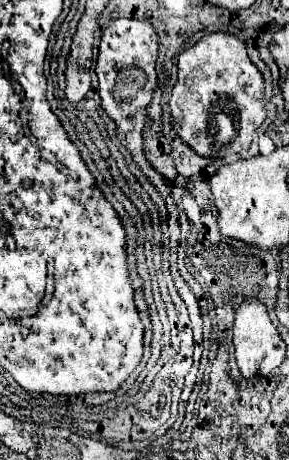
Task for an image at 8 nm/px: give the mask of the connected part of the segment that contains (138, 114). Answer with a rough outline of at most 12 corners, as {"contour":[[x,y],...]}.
{"contour":[[116,19],[98,45],[100,107],[122,145],[178,217],[170,187],[144,159],[156,89],[150,21]]}

